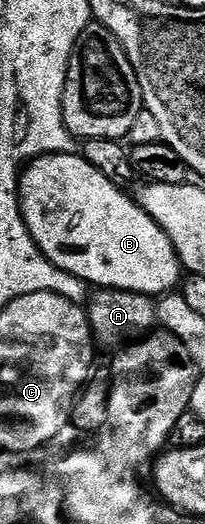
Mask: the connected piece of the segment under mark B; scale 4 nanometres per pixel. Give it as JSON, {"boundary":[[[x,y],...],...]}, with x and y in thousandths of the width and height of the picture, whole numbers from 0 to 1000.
{"boundary":[[[385,292],[361,294],[210,294],[200,302],[161,302],[122,315],[98,336],[98,359],[88,376],[98,382],[98,408],[117,414],[127,435],[146,450],[176,460],[200,481],[283,511],[341,519],[371,531],[395,531],[434,548],[502,550],[512,553],[629,553],[659,561],[712,561],[727,565],[795,565],[854,555],[888,538],[888,510],[878,492],[859,487],[849,466],[810,450],[810,443],[761,426],[741,414],[693,399],[678,384],[659,376],[620,378],[610,366],[580,353],[522,342],[517,336],[439,313]]]}

